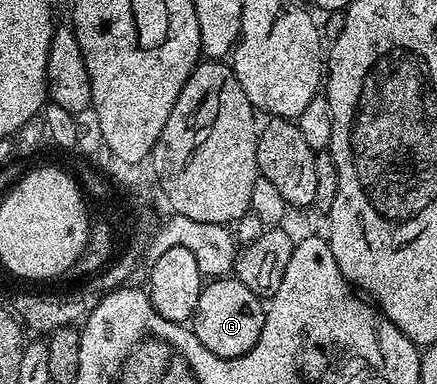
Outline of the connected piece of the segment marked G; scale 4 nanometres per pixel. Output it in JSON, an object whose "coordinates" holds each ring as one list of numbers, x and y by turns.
{"coordinates":[[234,277,212,278,199,294,193,330,197,341,201,341,209,353,222,359,236,359,257,345,266,316,264,300,254,295,242,281]]}

